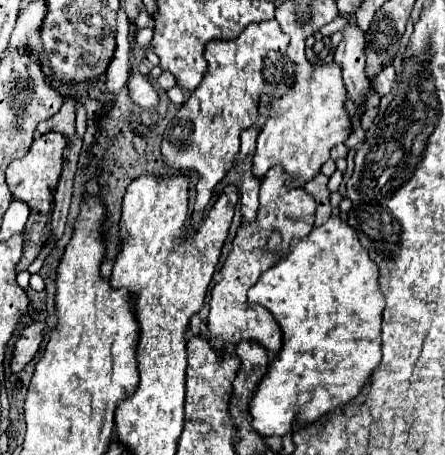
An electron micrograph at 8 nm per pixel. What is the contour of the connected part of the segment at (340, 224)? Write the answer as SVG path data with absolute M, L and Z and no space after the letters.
M331 217L321 227L315 227L307 237L291 241L289 253L263 271L259 281L249 289L249 301L269 309L283 331L283 347L249 401L251 427L261 437L283 437L291 433L293 423L305 425L339 405L347 405L381 362L383 295L377 285L377 269L359 243L355 229L339 217Z

